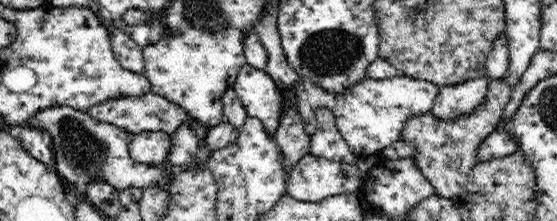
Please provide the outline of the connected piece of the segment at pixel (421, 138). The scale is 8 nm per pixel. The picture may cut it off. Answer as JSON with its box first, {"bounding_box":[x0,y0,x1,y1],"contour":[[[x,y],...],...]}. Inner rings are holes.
{"bounding_box":[401,79,514,199],"contour":[[[490,79],[486,98],[476,110],[468,114],[456,115],[452,119],[439,118],[434,111],[412,115],[405,120],[401,130],[401,140],[411,144],[413,162],[417,169],[428,179],[435,194],[442,198],[453,199],[462,195],[464,186],[471,170],[478,164],[479,144],[497,130],[497,120],[500,119],[514,87],[508,86],[500,79]]]}

